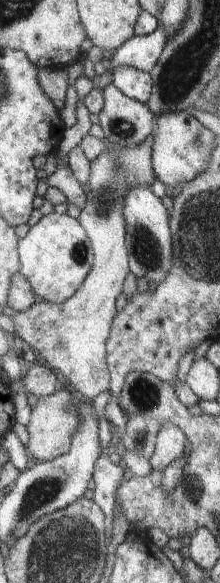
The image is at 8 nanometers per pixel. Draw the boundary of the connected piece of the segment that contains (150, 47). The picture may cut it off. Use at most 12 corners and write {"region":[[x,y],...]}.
{"region":[[161,26],[114,50],[112,66],[150,73],[167,37]]}

